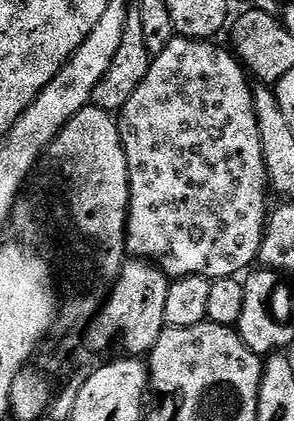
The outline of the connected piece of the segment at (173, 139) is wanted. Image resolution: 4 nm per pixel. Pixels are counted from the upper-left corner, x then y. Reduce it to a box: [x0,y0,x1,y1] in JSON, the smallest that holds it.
[116,37,271,279]

